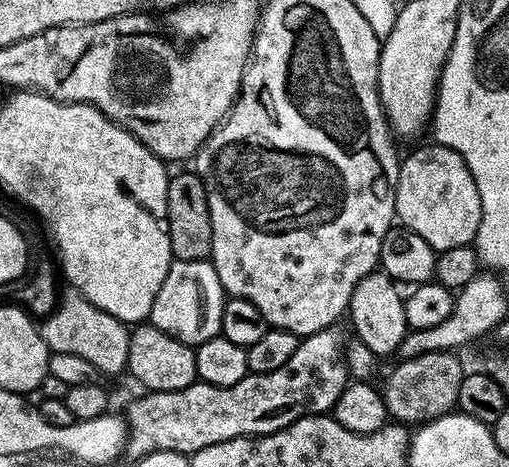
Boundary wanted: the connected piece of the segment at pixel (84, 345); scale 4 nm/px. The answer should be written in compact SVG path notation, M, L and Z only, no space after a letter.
M65 288L56 302L56 310L49 317L43 318L38 328L46 347L52 353L79 355L81 359L86 359L86 363L90 363L97 374L123 374L128 368L129 326L114 319L114 315L106 315L106 311L94 307L94 303L87 301L77 289Z

